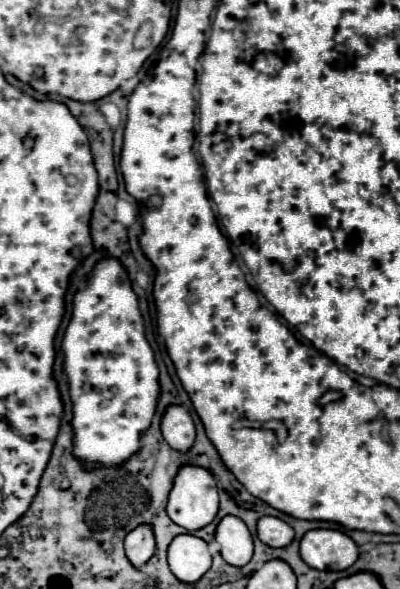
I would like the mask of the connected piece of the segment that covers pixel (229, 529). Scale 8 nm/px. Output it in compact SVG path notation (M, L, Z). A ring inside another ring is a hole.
M225 516L215 530L215 542L221 546L221 556L231 566L245 566L253 556L253 538L245 522Z

